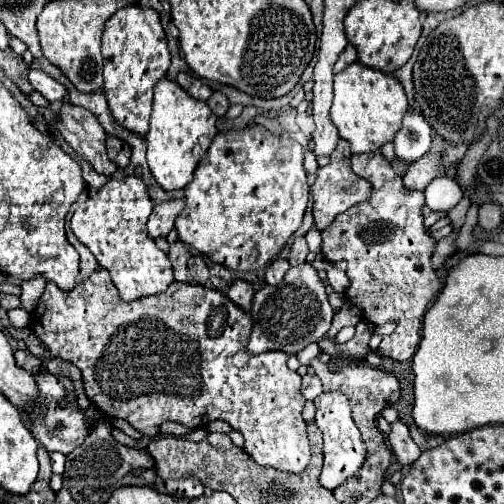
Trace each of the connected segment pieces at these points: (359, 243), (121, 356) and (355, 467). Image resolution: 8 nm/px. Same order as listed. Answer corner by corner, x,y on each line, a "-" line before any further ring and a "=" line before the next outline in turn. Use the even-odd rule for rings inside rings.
374,151
374,155
352,155
350,159
352,171
366,179
372,185
372,195
348,211
340,213
334,223
322,231
322,255
328,261
346,261
348,269
346,275
350,277
350,287
346,289
346,299
348,303
356,305
362,311
362,319
370,321
372,325
384,325
388,321
396,323
394,333
382,339
378,353
382,357
390,357
396,361
410,361
416,353
418,341
420,341
420,327
422,327
422,317
428,311
428,307
434,303
436,295
440,293
442,285
440,279
436,277
432,265
430,265
430,255
436,247
436,241
432,235
424,229
424,217
422,217
422,207
424,207
424,193
422,191
406,191
402,187
402,177
394,173
390,163
382,157
380,151
=
98,269
94,271
94,275
90,275
90,279
78,283
72,291
62,291
58,287
54,287
54,283
48,283
40,303
36,305
36,309
32,311
32,319
30,319
30,327
34,331
34,335
40,339
40,343
44,345
44,349
48,351
50,357
58,357
62,361
68,361
72,365
76,365
82,371
82,383
84,383
84,391
88,395
88,399
102,409
102,413
106,413
108,417
116,419
128,419
130,425
134,429
138,429
142,435
146,437
156,437
158,429
162,423
166,421
186,421
188,427
198,427
200,423
206,425
210,421
222,419
226,423
230,423
236,431
242,433
246,447
244,451
260,465
266,467
274,467
278,471
286,471
286,473
302,473
310,461
310,443
308,443
308,433
306,433
306,423
302,419
302,409
304,409
304,395
300,393
300,375
296,371
290,371
286,361
290,355
286,355
284,351
266,351
260,355
250,355
248,353
248,337
252,333
252,317
250,313
244,313
240,307
234,307
234,303
230,303
228,297
224,297
220,291
212,289
212,287
204,287
204,285
190,285
190,283
178,283
174,281
164,293
152,295
152,297
140,297
136,301
122,301
122,297
118,295
116,285
110,279
110,273
106,269
=
340,391
322,393
314,399
314,403
316,403
316,423
324,433
324,465
320,473
320,485
328,491
334,491
350,477
358,475
360,467
366,461
366,443
362,441
362,435
352,419
350,399
344,393

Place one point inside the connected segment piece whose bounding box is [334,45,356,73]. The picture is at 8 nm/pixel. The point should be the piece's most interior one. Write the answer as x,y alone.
348,57

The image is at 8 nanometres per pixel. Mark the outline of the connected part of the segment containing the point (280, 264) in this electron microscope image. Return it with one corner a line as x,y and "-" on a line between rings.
276,259
266,267
266,283
278,285
284,279
284,273
290,269
290,263
286,259

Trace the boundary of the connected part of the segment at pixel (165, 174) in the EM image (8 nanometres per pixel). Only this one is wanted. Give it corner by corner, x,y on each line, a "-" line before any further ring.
162,79
154,87
154,109
150,117
150,131
146,133
146,159
154,179
164,191
184,189
194,179
198,161
218,133
216,121
218,117
210,111
210,107
206,107
204,101
190,99
190,95
186,95
178,83

